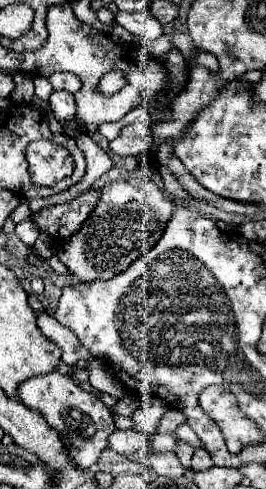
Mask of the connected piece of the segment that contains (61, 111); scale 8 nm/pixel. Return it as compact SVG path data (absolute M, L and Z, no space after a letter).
M54 90L50 96L50 110L54 112L54 118L62 124L62 134L66 138L76 138L76 130L68 126L68 122L76 116L76 104L74 104L74 94L64 92L64 90Z

